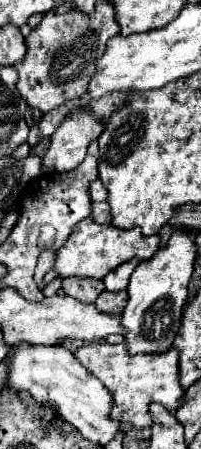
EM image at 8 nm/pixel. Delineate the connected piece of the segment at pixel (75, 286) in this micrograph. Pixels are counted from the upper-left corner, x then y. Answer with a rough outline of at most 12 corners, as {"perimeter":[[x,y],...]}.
{"perimeter":[[64,277],[62,291],[82,303],[94,303],[104,291],[98,279]]}

